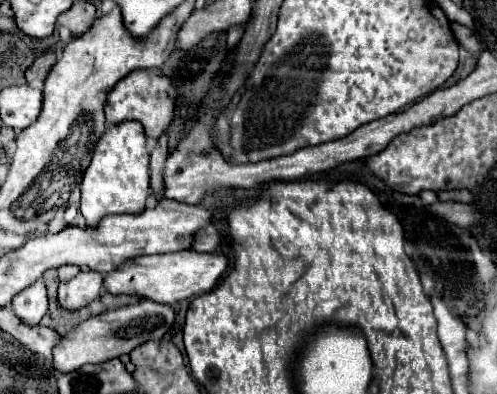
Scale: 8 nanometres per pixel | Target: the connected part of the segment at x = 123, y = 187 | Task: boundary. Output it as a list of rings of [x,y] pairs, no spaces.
[[[122,121],[106,127],[80,185],[82,215],[88,225],[98,225],[98,221],[110,213],[142,213],[142,209],[146,209],[146,199],[150,195],[148,161],[146,135],[138,121]]]

